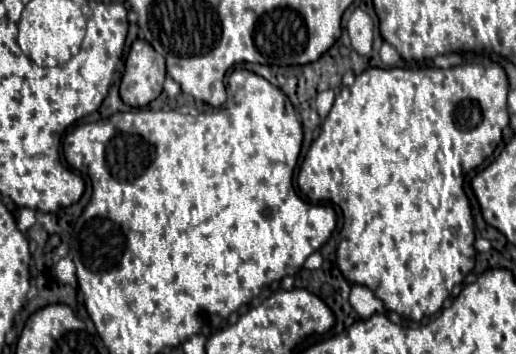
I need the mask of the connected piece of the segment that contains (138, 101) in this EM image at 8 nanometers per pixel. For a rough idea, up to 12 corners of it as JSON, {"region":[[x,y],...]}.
{"region":[[136,39],[120,81],[122,101],[146,107],[162,93],[164,57]]}

